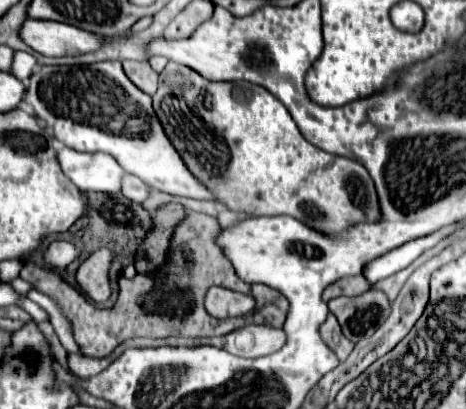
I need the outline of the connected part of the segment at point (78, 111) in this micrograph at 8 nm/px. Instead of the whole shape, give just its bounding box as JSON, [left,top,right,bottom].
[23,61,213,201]

